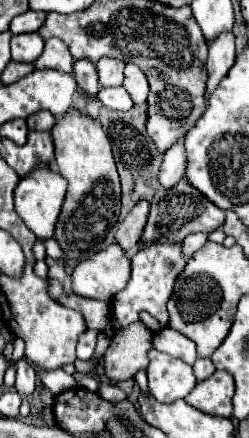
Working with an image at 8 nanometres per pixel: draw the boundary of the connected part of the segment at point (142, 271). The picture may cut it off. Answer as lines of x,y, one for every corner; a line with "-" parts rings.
153,244
153,248
139,248
139,252
133,256
133,276
129,278
125,290
113,298
113,316
121,322
121,326
137,322
141,310
147,310
161,324
167,324
167,300
183,268
185,258
181,254
181,244

